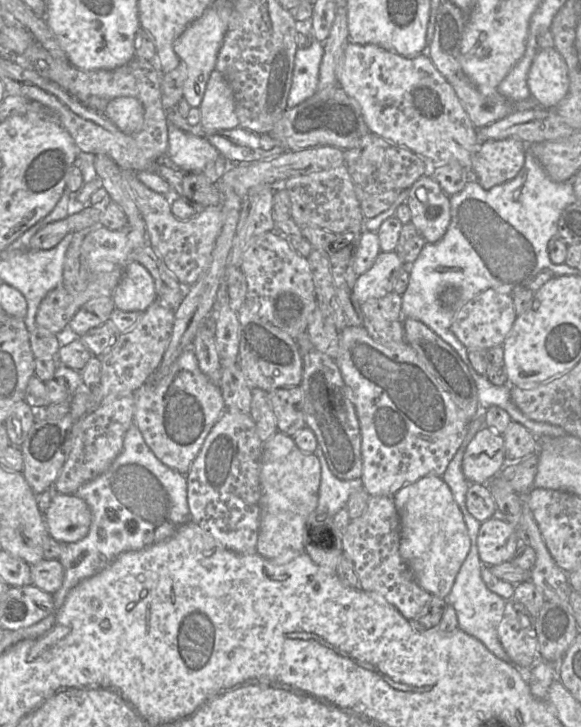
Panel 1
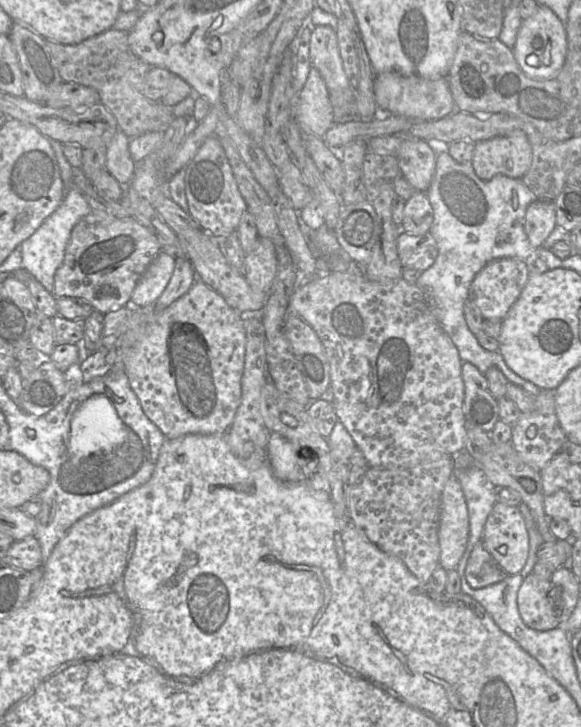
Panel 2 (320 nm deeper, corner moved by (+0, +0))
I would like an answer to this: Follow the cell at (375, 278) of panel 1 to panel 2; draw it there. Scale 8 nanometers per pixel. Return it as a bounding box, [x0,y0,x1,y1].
[397,231,438,271]

